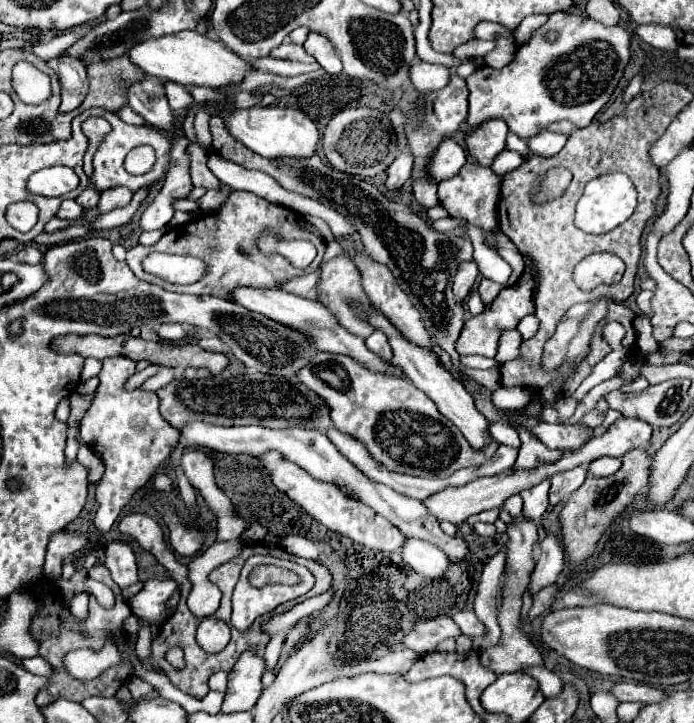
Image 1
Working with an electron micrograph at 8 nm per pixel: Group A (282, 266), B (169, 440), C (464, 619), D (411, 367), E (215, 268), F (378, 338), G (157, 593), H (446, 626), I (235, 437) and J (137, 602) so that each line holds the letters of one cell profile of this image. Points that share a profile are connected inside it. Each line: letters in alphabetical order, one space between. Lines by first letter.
A E
B
C
D
F
G J
H
I

